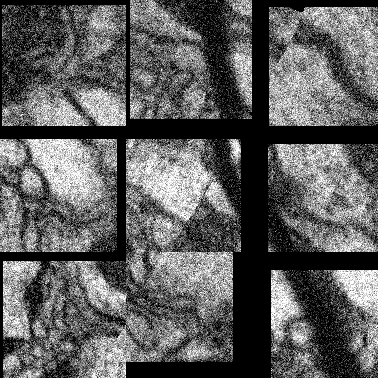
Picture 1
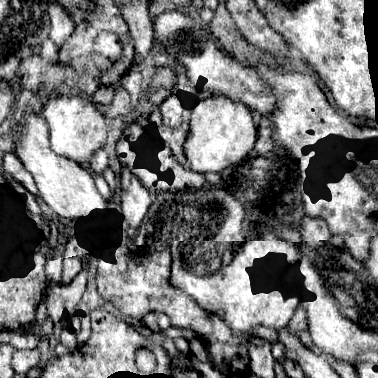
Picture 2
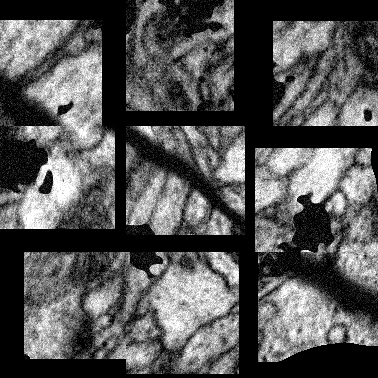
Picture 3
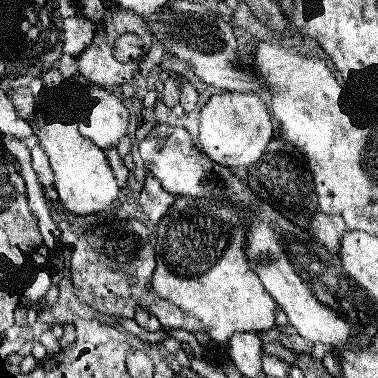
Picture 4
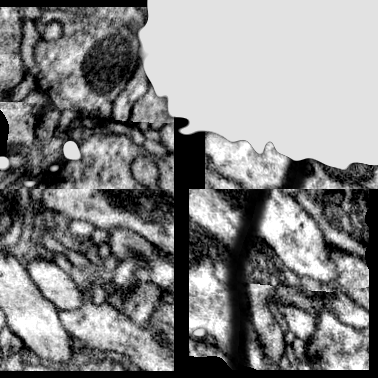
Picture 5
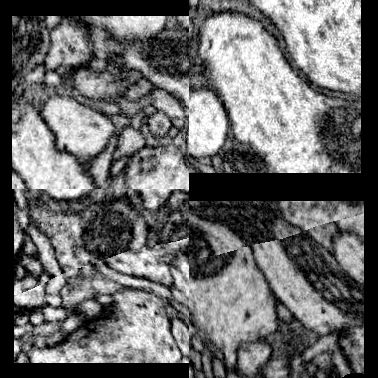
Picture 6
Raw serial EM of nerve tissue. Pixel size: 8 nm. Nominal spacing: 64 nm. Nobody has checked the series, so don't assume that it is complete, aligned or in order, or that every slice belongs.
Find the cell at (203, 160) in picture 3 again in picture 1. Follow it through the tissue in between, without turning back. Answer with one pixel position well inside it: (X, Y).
(193, 100)

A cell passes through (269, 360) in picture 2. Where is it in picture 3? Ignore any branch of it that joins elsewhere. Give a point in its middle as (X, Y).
(144, 330)

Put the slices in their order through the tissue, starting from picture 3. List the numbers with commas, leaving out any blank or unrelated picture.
3, 5, 1, 6, 4, 2

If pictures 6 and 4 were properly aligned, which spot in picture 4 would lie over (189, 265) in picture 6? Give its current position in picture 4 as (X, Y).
(175, 269)

